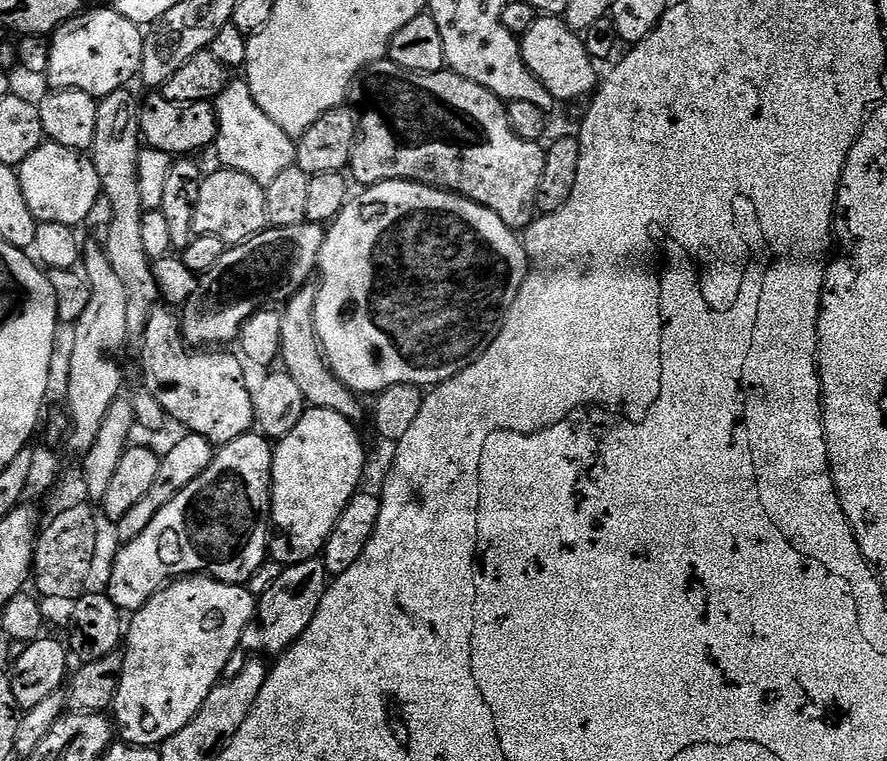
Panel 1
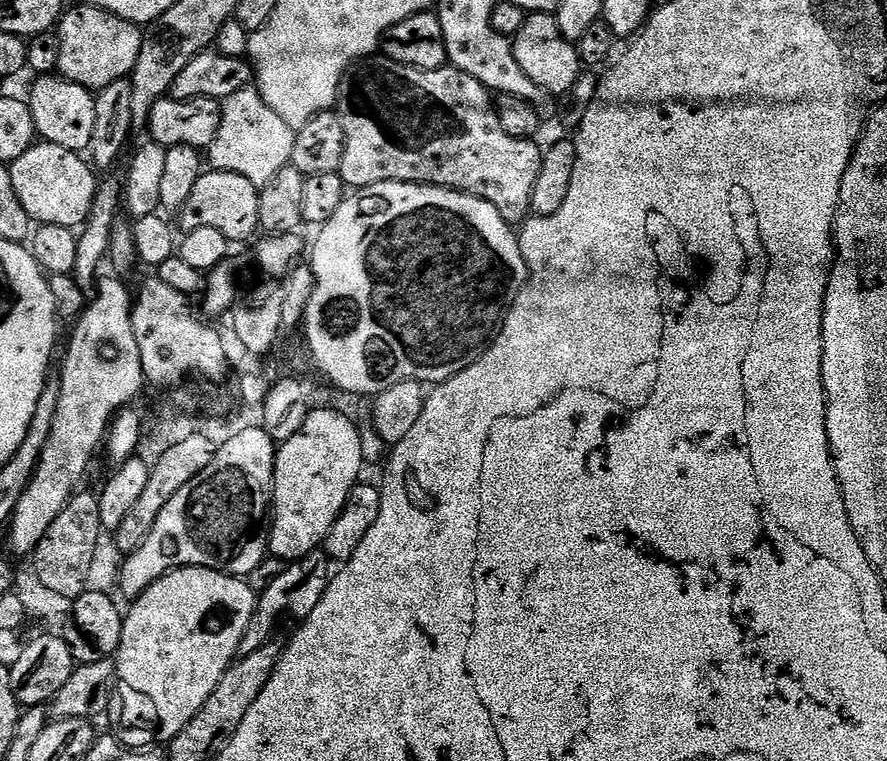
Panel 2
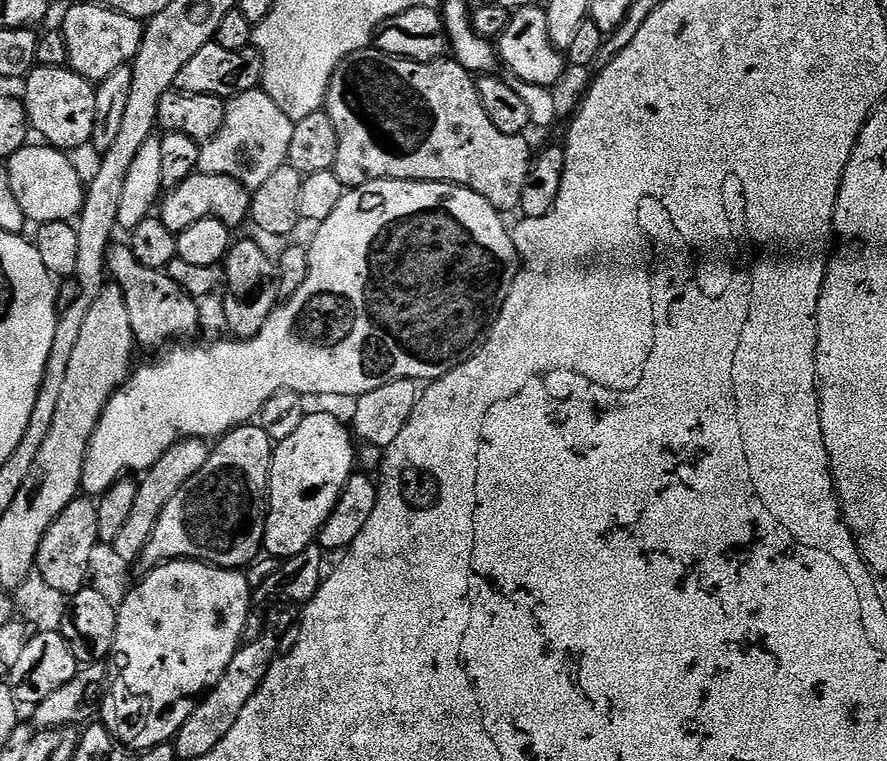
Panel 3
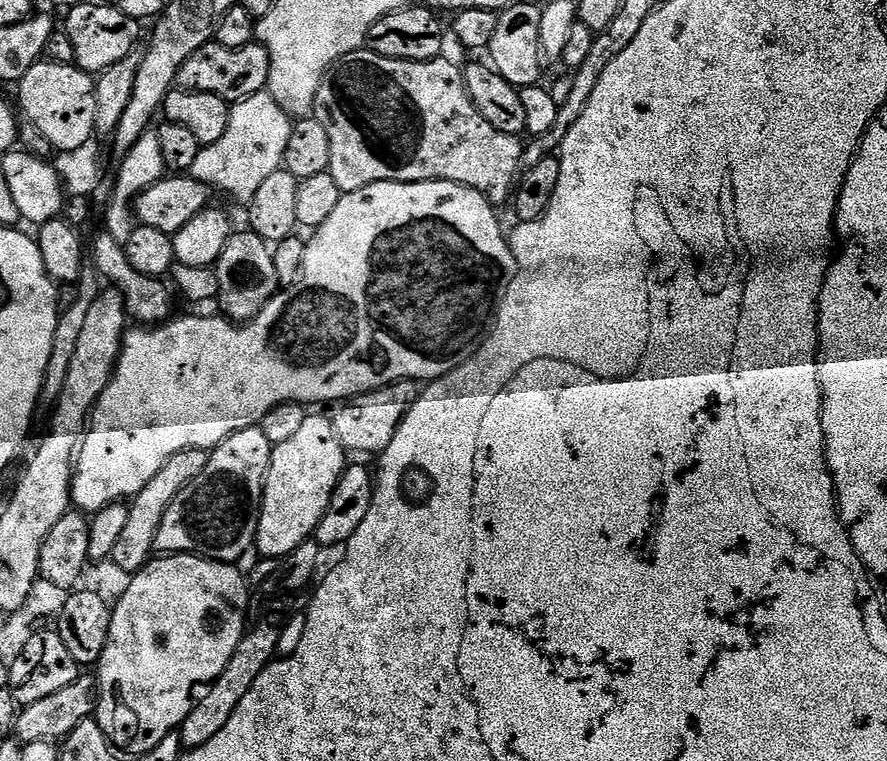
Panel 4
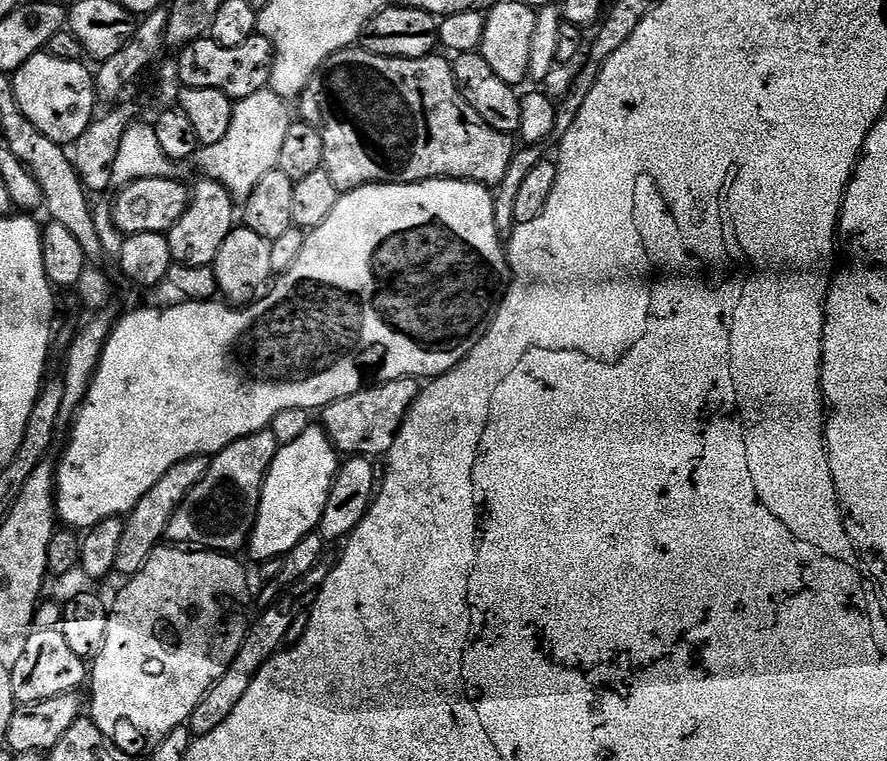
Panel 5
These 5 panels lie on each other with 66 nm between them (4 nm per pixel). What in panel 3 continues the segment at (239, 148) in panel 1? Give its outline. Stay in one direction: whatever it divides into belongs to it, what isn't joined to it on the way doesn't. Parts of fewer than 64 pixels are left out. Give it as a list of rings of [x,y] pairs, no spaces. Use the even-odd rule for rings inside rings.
[[[262,88],[231,97],[225,105],[222,130],[201,147],[197,171],[231,177],[248,191],[257,189],[287,163],[293,126]]]

